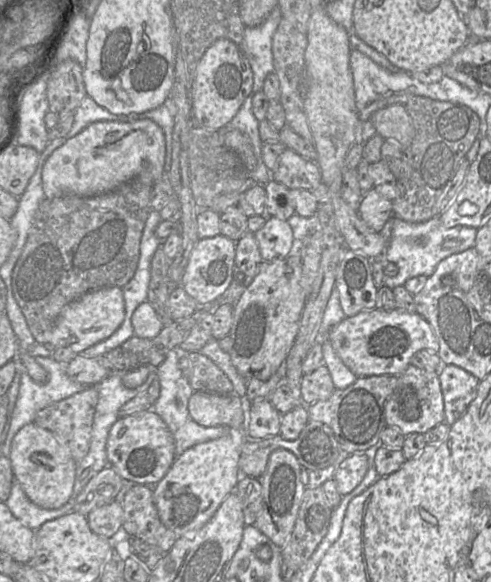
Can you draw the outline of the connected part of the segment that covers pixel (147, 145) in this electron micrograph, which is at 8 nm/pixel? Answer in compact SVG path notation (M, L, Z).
M150 119L94 122L55 149L42 169L46 199L64 194L95 196L111 192L148 170L154 183L164 173L166 140L163 129Z

